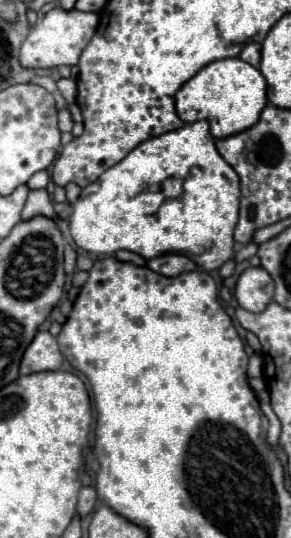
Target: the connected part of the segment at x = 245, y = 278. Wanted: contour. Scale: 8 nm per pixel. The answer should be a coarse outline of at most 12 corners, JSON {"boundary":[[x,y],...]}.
{"boundary":[[247,268],[235,298],[249,312],[263,312],[273,300],[273,278]]}

